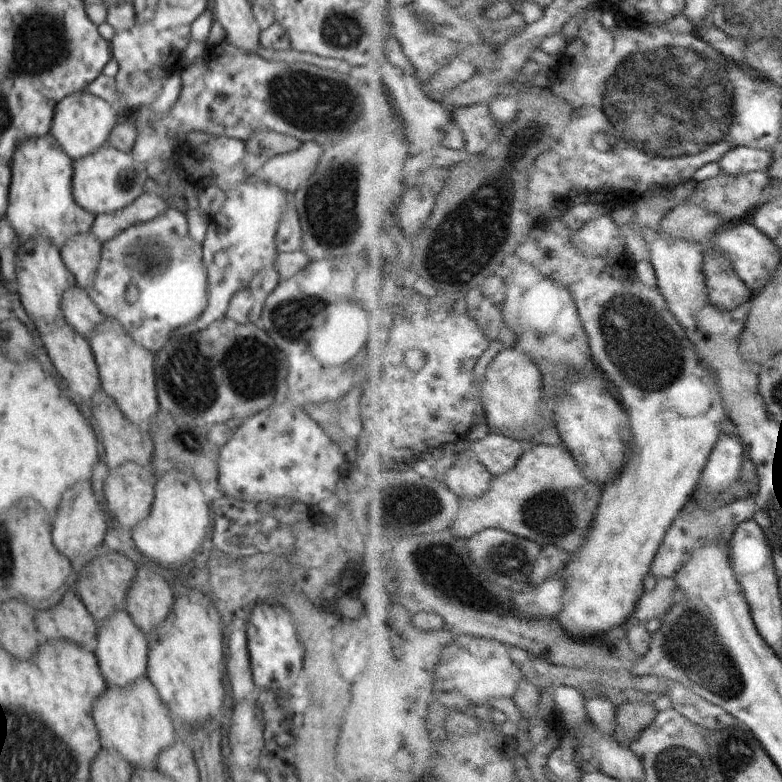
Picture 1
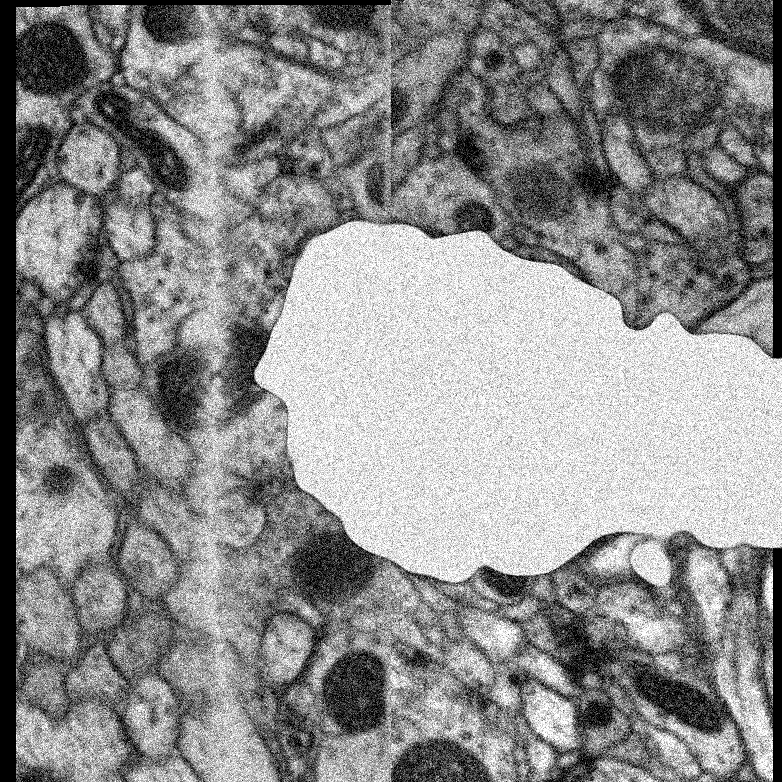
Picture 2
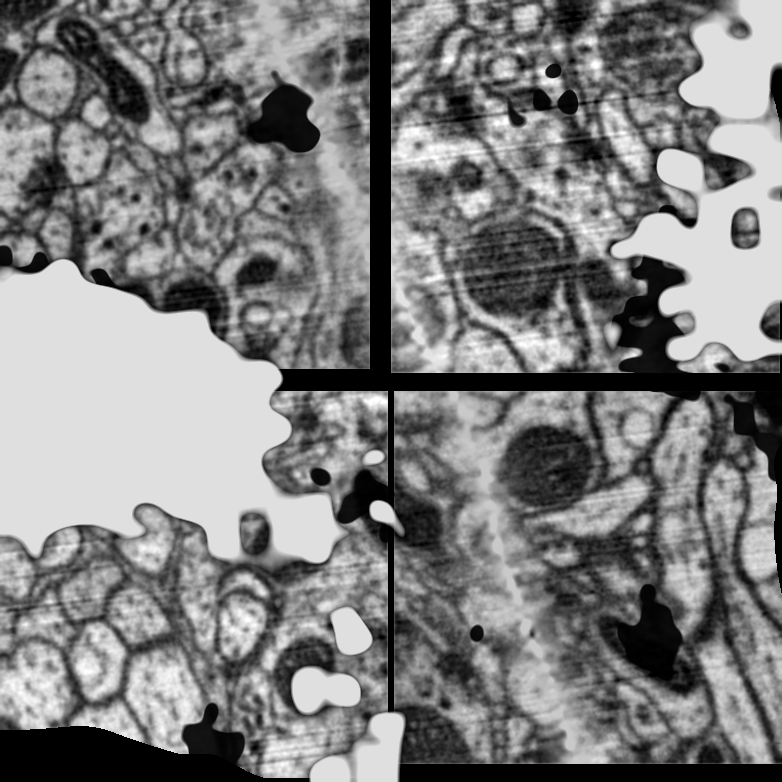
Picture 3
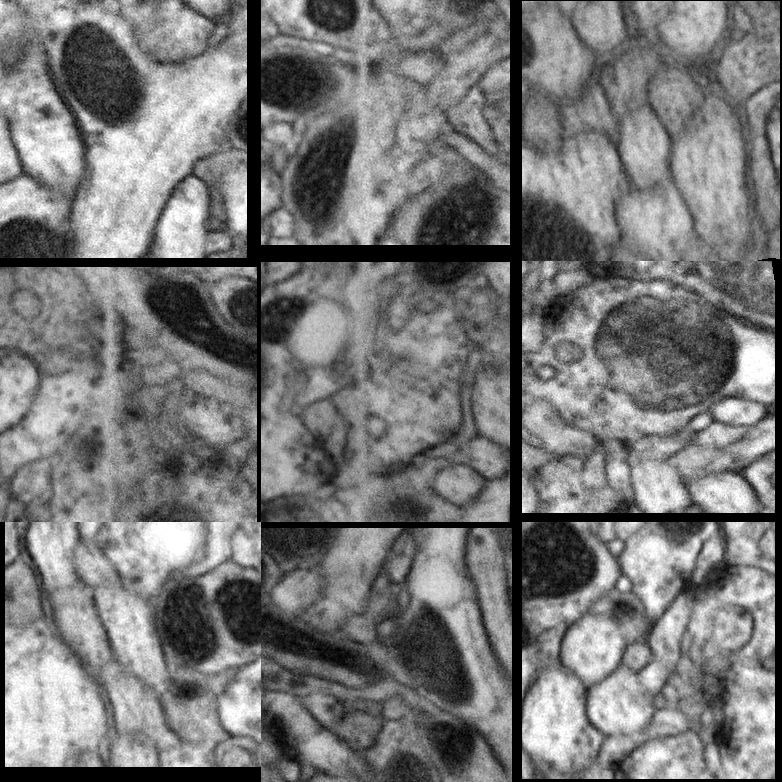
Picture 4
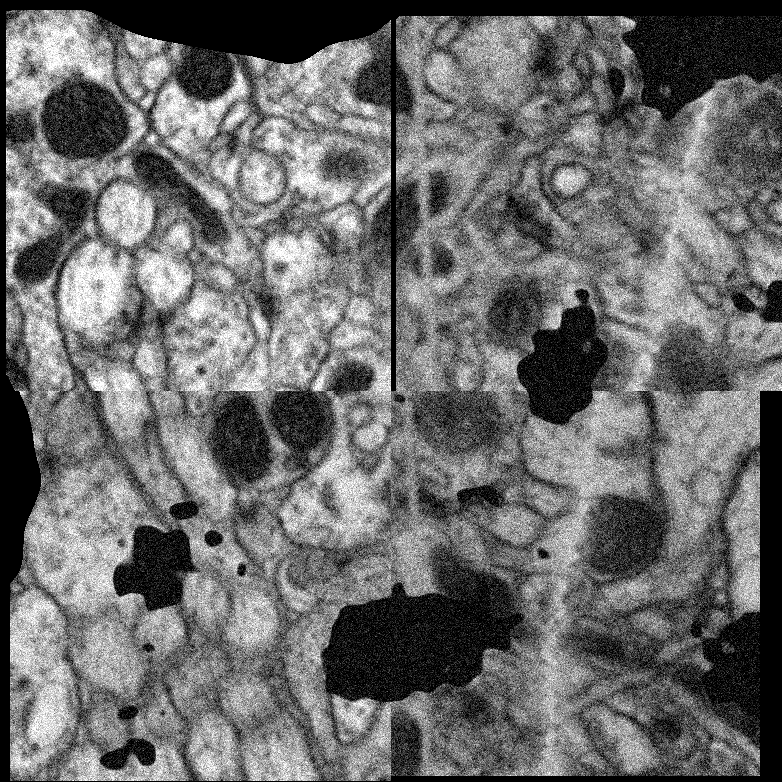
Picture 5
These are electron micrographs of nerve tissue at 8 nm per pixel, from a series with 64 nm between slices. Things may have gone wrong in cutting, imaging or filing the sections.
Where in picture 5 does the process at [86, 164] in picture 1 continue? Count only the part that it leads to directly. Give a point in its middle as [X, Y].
[165, 276]

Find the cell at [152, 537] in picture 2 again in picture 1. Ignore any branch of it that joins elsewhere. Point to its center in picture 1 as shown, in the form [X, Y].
[129, 489]

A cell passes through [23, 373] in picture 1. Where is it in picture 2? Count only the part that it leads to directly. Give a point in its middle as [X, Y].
[36, 502]

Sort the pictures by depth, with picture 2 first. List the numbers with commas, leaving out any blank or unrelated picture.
2, 3, 5, 4, 1

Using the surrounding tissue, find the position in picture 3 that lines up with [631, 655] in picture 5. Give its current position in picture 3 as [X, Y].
[543, 588]

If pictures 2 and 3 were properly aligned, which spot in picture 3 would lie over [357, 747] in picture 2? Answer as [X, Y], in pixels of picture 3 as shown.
[304, 730]

